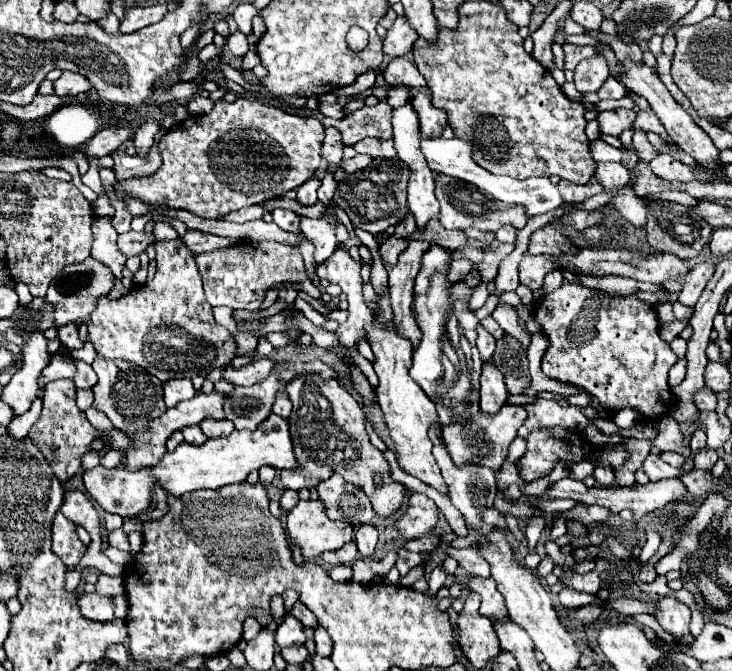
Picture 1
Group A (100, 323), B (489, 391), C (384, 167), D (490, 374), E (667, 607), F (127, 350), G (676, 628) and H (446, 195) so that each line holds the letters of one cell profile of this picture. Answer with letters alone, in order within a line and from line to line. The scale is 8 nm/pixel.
A F
B D
C
E G
H

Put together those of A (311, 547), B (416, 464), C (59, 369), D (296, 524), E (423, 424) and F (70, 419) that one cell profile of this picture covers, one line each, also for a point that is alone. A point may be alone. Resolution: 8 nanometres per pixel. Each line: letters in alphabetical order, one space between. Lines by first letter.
A D
B E
C
F

